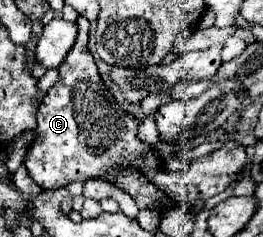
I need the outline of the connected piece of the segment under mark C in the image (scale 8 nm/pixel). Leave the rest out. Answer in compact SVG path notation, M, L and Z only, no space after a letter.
M79 16L77 26L79 36L59 66L59 80L49 88L37 110L37 140L25 156L29 176L45 190L57 190L75 180L107 180L131 194L139 208L159 212L175 204L193 208L193 204L223 192L247 162L245 146L241 142L227 142L221 150L193 160L183 172L169 172L161 154L137 138L139 120L125 112L105 88L87 48L89 22Z

